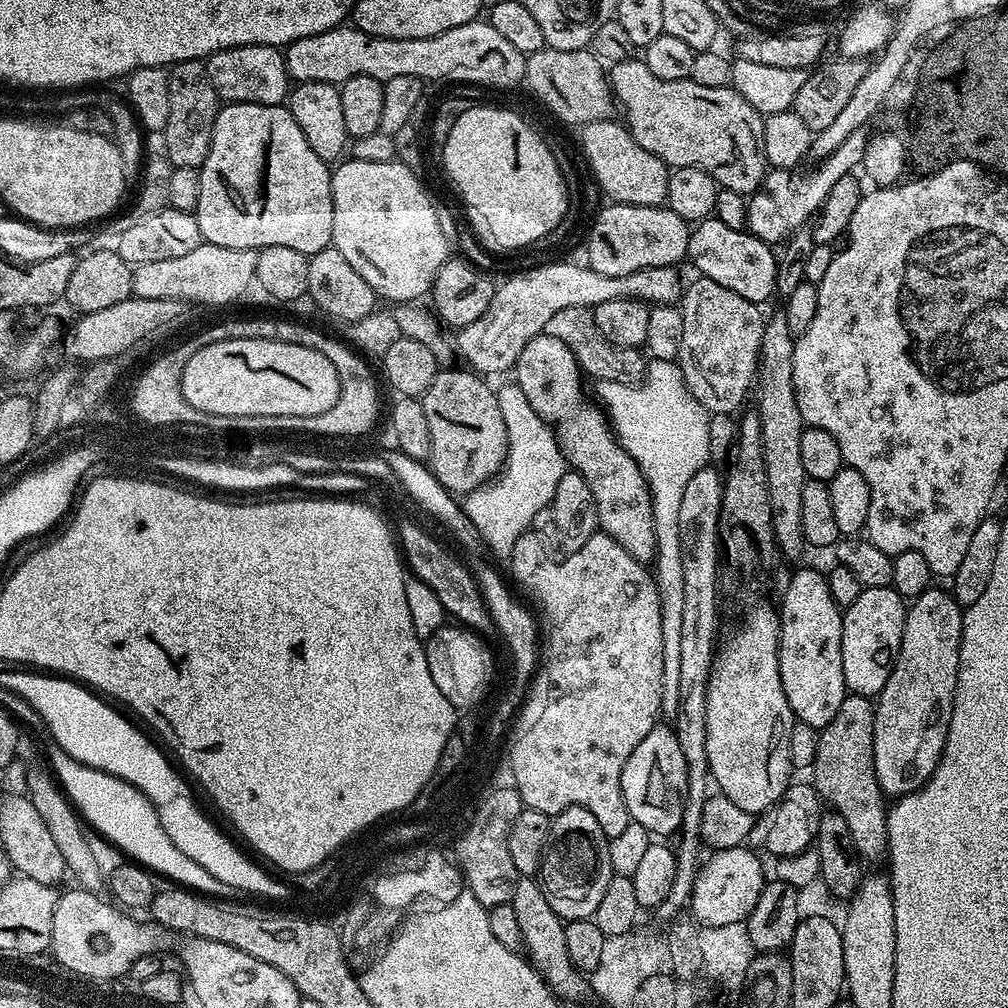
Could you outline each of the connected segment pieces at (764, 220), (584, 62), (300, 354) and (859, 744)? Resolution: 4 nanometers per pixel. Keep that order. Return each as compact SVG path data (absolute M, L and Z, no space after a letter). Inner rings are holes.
M865 129L854 130L854 134L850 134L850 138L846 138L846 142L838 146L838 150L834 150L834 154L813 167L816 168L813 172L800 172L804 170L790 168L771 169L759 188L748 196L747 231L773 246L787 241L795 232L801 231L820 211L820 206L826 202L826 194L830 194L834 182L838 182L838 178L853 175L863 165L868 138L869 133Z
M545 46L525 59L524 80L529 90L564 124L583 126L617 115L616 96L608 83L605 65L588 48L558 50Z
M223 340L216 345L202 346L202 350L198 350L190 362L186 362L186 370L182 370L180 393L190 406L194 406L194 410L202 410L210 415L314 417L330 410L330 406L340 399L340 383L330 358L318 354L318 350L277 340Z
M855 694L845 695L842 706L838 706L838 714L830 718L824 728L819 729L818 754L810 769L811 775L816 775L814 787L819 793L821 801L831 811L841 816L850 830L850 838L854 838L854 846L861 861L884 860L888 855L888 808L886 793L880 788L878 774L874 770L874 718L876 710L873 701L866 696Z

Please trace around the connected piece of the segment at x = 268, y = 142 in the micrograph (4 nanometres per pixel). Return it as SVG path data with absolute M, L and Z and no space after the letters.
M229 104L216 113L210 154L200 170L198 206L194 213L203 243L227 248L290 246L312 256L332 243L332 172L306 142L306 134L284 104Z

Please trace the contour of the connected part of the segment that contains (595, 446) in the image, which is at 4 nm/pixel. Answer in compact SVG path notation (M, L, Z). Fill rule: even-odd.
M543 334L530 338L526 350L518 354L514 375L514 382L522 394L526 394L526 402L530 402L534 414L554 429L569 469L586 478L586 486L590 486L590 494L594 494L599 531L614 538L614 542L640 564L655 561L656 520L652 517L648 483L638 462L616 441L605 409L595 403L588 404L584 397L580 364L574 354L570 354L570 346Z

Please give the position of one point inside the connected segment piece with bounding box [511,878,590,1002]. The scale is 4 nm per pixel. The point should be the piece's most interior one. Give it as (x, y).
(542, 934)

